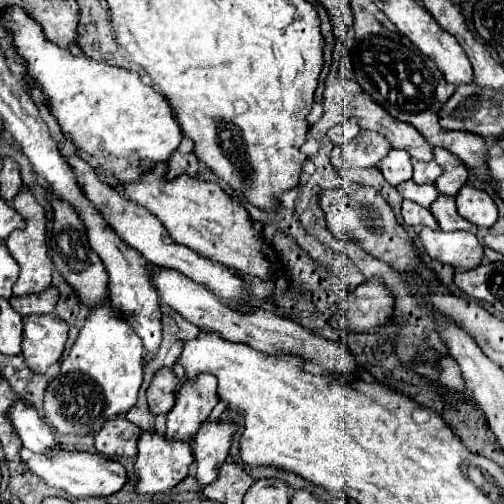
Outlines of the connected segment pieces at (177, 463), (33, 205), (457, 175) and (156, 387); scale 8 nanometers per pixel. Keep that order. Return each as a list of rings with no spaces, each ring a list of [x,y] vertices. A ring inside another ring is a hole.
[[[142,432],[138,440],[138,456],[136,456],[136,494],[148,494],[154,496],[158,492],[170,492],[176,488],[186,476],[188,476],[188,466],[192,464],[192,450],[190,444],[184,442],[168,442],[166,438],[158,436],[156,432]]]
[[[22,190],[14,202],[10,202],[12,208],[24,218],[26,228],[24,230],[14,230],[10,238],[6,240],[6,248],[10,250],[12,258],[20,266],[20,276],[12,288],[16,296],[26,296],[26,294],[38,294],[46,288],[50,288],[52,280],[52,260],[48,258],[48,244],[46,244],[46,218],[44,218],[44,208],[34,200],[34,196],[26,190]]]
[[[434,148],[434,160],[442,166],[442,176],[438,178],[436,182],[436,188],[440,194],[446,194],[446,196],[456,196],[458,190],[466,184],[468,180],[468,170],[464,166],[464,162],[450,154],[448,150],[444,148]]]
[[[162,368],[154,376],[154,380],[152,380],[152,384],[150,384],[148,392],[146,392],[152,414],[168,414],[172,410],[174,394],[178,390],[178,382],[180,380],[172,372],[172,368]]]

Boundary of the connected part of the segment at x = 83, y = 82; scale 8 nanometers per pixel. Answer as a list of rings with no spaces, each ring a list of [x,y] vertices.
[[[18,6],[4,10],[2,20],[6,28],[12,30],[14,48],[26,60],[28,76],[34,82],[38,82],[38,88],[46,94],[50,112],[56,118],[56,122],[60,124],[62,132],[70,136],[76,150],[84,150],[92,154],[102,164],[102,168],[108,174],[106,182],[110,186],[114,186],[114,182],[134,180],[138,176],[138,170],[142,170],[142,166],[150,168],[154,162],[166,162],[178,150],[182,142],[182,132],[174,120],[170,102],[166,100],[164,94],[156,92],[152,86],[142,84],[136,72],[114,68],[114,66],[90,60],[82,54],[74,54],[70,50],[58,48],[56,44],[44,38],[42,28]]]

